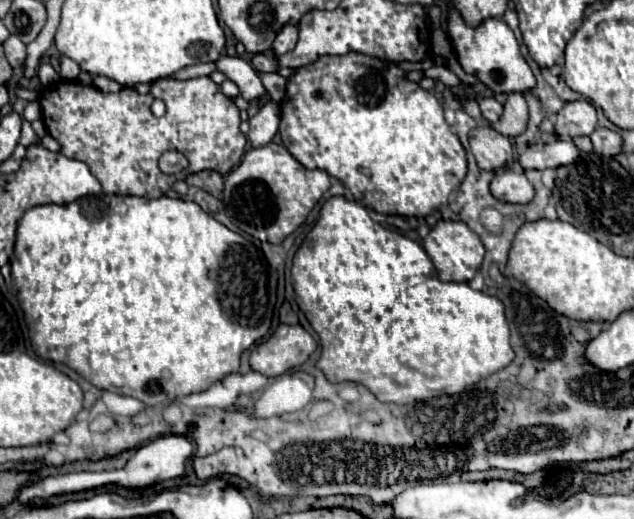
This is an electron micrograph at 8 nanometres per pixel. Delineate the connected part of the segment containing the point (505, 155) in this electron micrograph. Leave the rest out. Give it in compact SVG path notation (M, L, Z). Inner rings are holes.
M474 127L470 131L470 149L478 167L484 171L502 169L514 157L510 139L492 127Z

